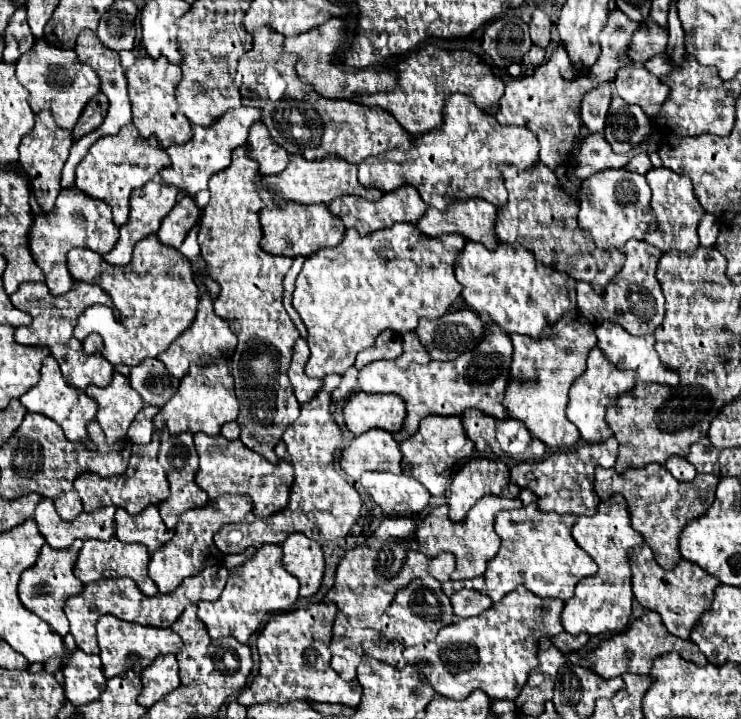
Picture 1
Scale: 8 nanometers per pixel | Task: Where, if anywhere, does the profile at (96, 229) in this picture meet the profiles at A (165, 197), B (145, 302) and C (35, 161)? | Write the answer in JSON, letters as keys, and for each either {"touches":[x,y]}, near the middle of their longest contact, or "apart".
{"A":{"touches":[115,244]},"B":{"touches":[78,247]},"C":{"touches":[55,201]}}

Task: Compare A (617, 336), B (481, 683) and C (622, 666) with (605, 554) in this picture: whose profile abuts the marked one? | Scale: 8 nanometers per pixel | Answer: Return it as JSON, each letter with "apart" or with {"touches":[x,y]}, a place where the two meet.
{"A":"apart","B":{"touches":[560,617]},"C":{"touches":[621,630]}}

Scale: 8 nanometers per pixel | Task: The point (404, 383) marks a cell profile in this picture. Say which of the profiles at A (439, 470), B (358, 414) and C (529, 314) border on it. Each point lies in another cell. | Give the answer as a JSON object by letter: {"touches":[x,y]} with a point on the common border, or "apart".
{"A":{"touches":[425,418]},"B":{"touches":[390,393]},"C":{"touches":[498,326]}}

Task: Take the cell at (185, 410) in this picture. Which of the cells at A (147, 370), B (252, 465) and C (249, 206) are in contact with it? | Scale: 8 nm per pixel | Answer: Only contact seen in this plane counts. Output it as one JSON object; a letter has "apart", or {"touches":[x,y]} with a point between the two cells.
{"A":{"touches":[172,395]},"B":{"touches":[206,433]},"C":{"touches":[234,389]}}

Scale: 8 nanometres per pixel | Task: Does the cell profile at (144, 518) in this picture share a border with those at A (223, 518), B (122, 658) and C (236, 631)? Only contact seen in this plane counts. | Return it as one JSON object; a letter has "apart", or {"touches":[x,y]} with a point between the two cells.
{"A":{"touches":[165,544]},"B":"apart","C":"apart"}

